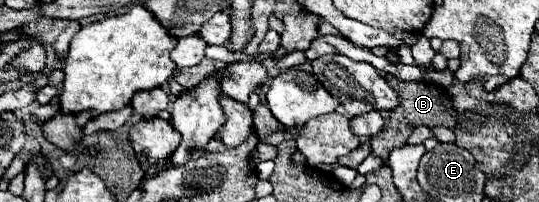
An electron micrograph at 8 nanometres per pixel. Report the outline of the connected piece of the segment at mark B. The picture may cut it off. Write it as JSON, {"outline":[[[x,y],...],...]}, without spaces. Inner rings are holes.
{"outline":[[[387,74],[385,80],[399,94],[401,104],[395,110],[381,112],[381,116],[385,120],[385,126],[369,142],[373,156],[379,156],[383,162],[387,162],[391,150],[399,148],[399,146],[405,146],[407,138],[411,136],[411,132],[417,126],[427,126],[427,128],[433,128],[433,126],[453,128],[455,126],[455,108],[451,106],[451,100],[449,100],[449,94],[445,92],[445,88],[441,88],[437,84],[431,84],[431,82],[403,82],[397,76],[391,76],[391,74]]]}

